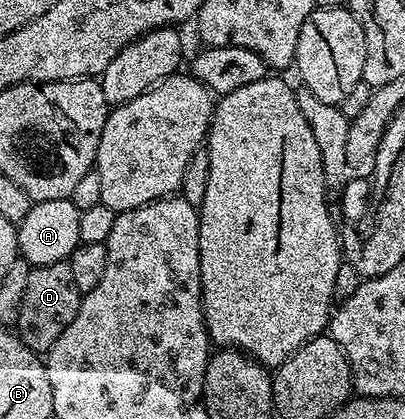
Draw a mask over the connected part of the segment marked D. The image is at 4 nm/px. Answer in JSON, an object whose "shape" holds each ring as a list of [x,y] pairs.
{"shape":[[[67,262],[34,266],[27,277],[27,293],[23,293],[23,309],[19,309],[16,334],[30,349],[38,353],[48,353],[51,345],[59,341],[59,333],[75,321],[83,293],[75,285],[71,265]]]}

